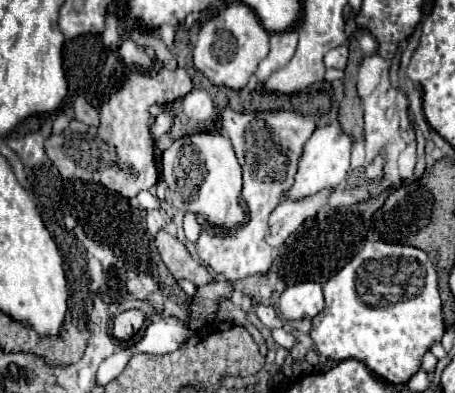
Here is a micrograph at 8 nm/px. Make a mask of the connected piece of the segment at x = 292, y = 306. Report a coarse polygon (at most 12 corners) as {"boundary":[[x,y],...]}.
{"boundary":[[317,282],[287,288],[279,298],[285,320],[313,318],[323,308]]}

